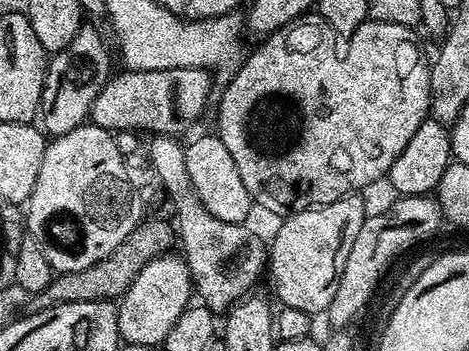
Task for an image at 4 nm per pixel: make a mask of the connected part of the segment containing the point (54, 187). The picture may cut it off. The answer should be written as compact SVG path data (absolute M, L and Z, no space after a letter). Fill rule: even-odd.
M83 125L47 142L44 161L40 161L40 177L36 177L36 185L24 204L25 230L40 245L44 257L48 257L48 265L52 265L55 272L96 265L96 261L108 257L108 253L136 229L144 212L141 201L134 196L126 163L120 149L116 149L114 135L103 127Z

